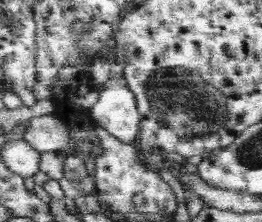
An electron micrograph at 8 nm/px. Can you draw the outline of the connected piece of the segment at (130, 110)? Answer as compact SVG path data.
M125 79L108 80L104 86L98 87L98 91L98 100L89 110L93 121L121 142L136 146L141 117L136 96L128 88L128 82Z

